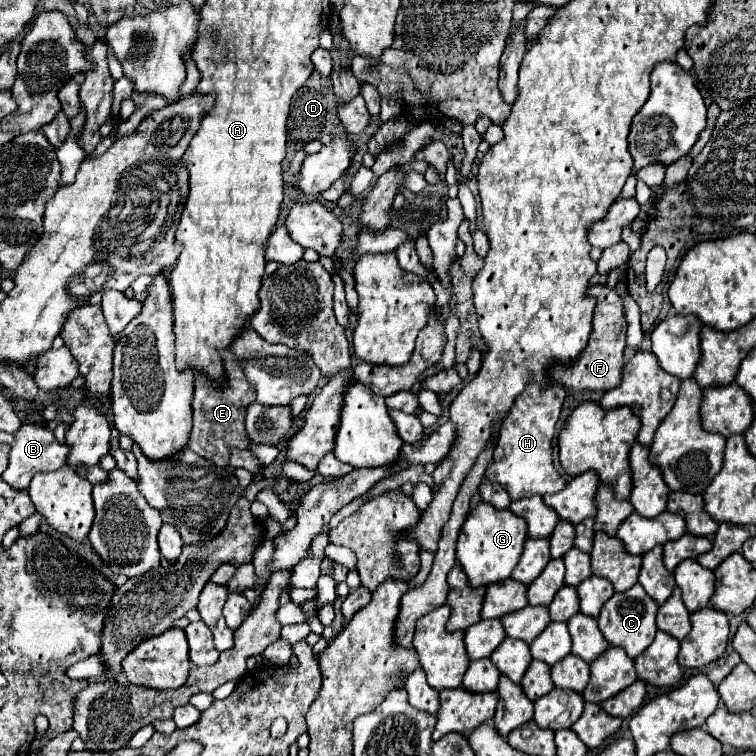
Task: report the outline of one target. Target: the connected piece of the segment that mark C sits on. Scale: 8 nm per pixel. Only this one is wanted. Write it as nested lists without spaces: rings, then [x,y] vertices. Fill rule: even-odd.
[[[635,584],[623,594],[613,594],[611,600],[603,606],[603,612],[599,614],[599,630],[603,632],[603,636],[611,646],[621,646],[625,648],[629,658],[637,658],[655,640],[657,610],[659,610],[659,604],[655,604],[655,600],[647,596],[641,584]]]

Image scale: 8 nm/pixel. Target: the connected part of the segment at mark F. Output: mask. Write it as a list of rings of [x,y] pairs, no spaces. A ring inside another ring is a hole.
[[[605,284],[593,286],[591,296],[597,296],[597,308],[593,314],[593,332],[589,338],[589,344],[585,352],[579,356],[579,360],[571,366],[555,366],[551,368],[551,378],[573,388],[573,390],[611,390],[621,382],[623,376],[623,350],[625,350],[625,338],[627,338],[627,322],[625,322],[625,310],[623,310],[623,296],[617,292],[617,288],[609,288]]]

